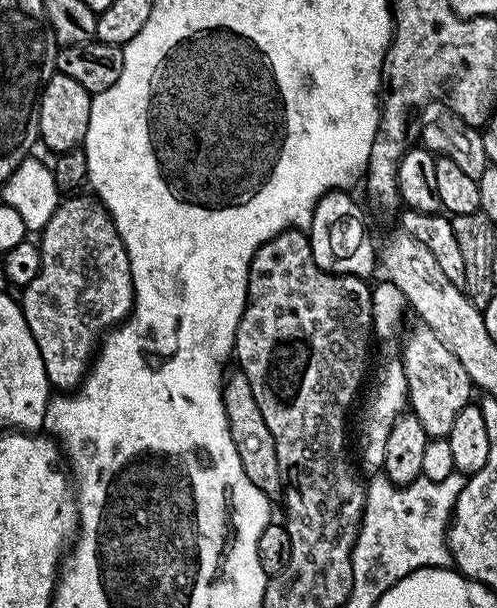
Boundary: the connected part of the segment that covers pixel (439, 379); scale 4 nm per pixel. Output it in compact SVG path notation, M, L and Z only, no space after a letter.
M415 322L415 327L406 335L402 343L400 362L404 377L408 381L409 410L424 425L424 433L430 439L444 439L452 429L460 409L471 406L472 384L464 365L456 361L455 355L428 329L428 325Z

